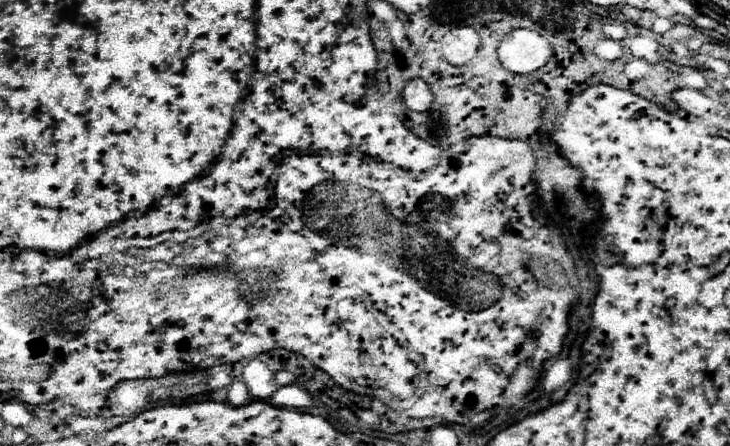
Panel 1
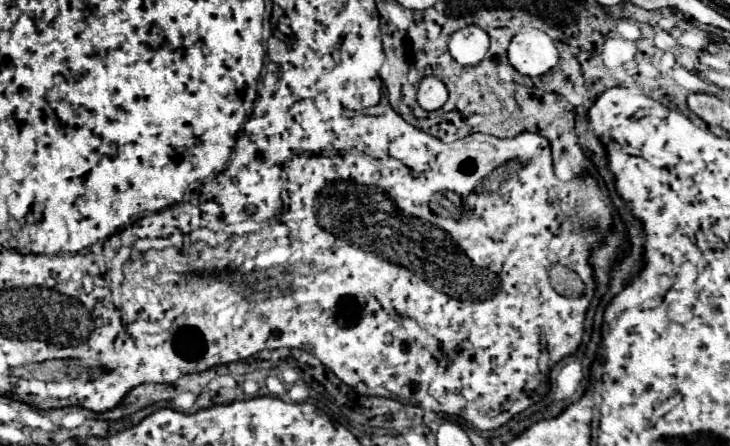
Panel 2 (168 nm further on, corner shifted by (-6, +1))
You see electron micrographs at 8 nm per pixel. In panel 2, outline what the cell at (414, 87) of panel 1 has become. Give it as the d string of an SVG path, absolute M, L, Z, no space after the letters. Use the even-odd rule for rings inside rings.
M432 75L424 77L418 85L418 105L424 111L436 111L440 109L448 99L448 91L444 83Z

